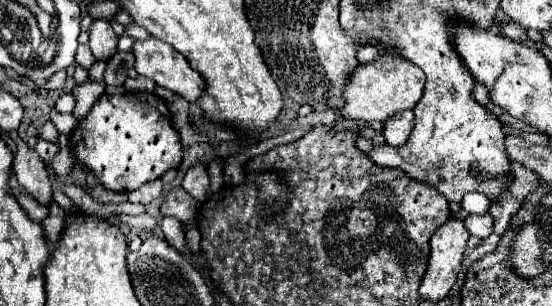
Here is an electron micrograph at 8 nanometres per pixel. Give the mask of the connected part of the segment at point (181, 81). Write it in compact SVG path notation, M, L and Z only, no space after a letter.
M148 37L146 41L134 41L132 45L132 53L134 53L134 69L138 75L142 77L148 77L148 79L154 79L156 85L164 87L164 89L170 89L182 97L186 97L190 103L194 103L200 95L202 95L202 77L198 71L194 71L190 67L190 63L186 61L186 57L182 53L178 53L174 47L170 47L168 43L156 39L156 37Z

